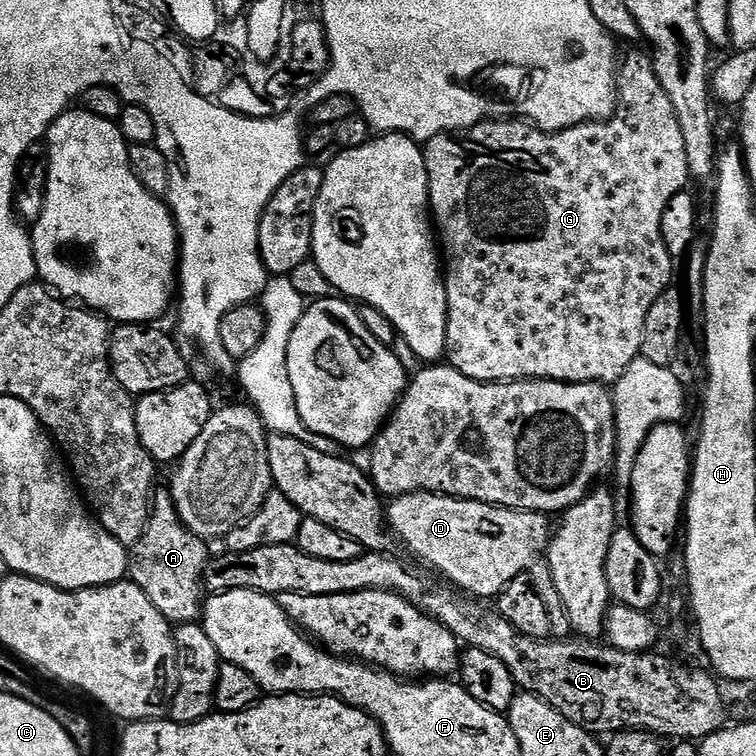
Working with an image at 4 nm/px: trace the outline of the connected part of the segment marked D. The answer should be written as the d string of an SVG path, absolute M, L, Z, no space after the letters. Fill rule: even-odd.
M430 492L395 497L386 508L387 527L408 547L409 554L445 576L453 589L469 592L464 594L472 598L499 597L510 581L525 575L545 555L550 539L548 520L543 512L499 508Z

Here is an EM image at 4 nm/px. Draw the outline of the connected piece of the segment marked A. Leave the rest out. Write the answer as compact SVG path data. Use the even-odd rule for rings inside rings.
M157 491L152 498L152 507L148 517L148 525L144 528L142 538L131 545L128 557L127 579L156 609L168 619L168 623L195 624L202 616L202 601L206 596L203 585L204 570L210 559L209 541L201 536L195 536L184 527L180 516L176 513L176 503L171 491Z

